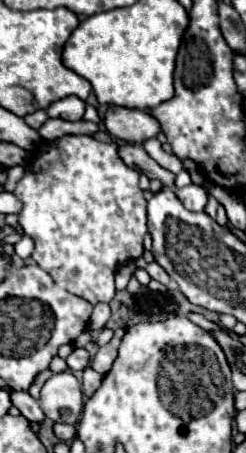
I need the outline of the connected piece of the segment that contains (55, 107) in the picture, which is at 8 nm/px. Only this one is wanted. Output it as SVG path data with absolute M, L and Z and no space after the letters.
M65 97L65 99L59 99L55 101L49 109L47 109L47 115L53 119L65 119L65 121L81 121L85 113L85 103L79 99L79 97Z

